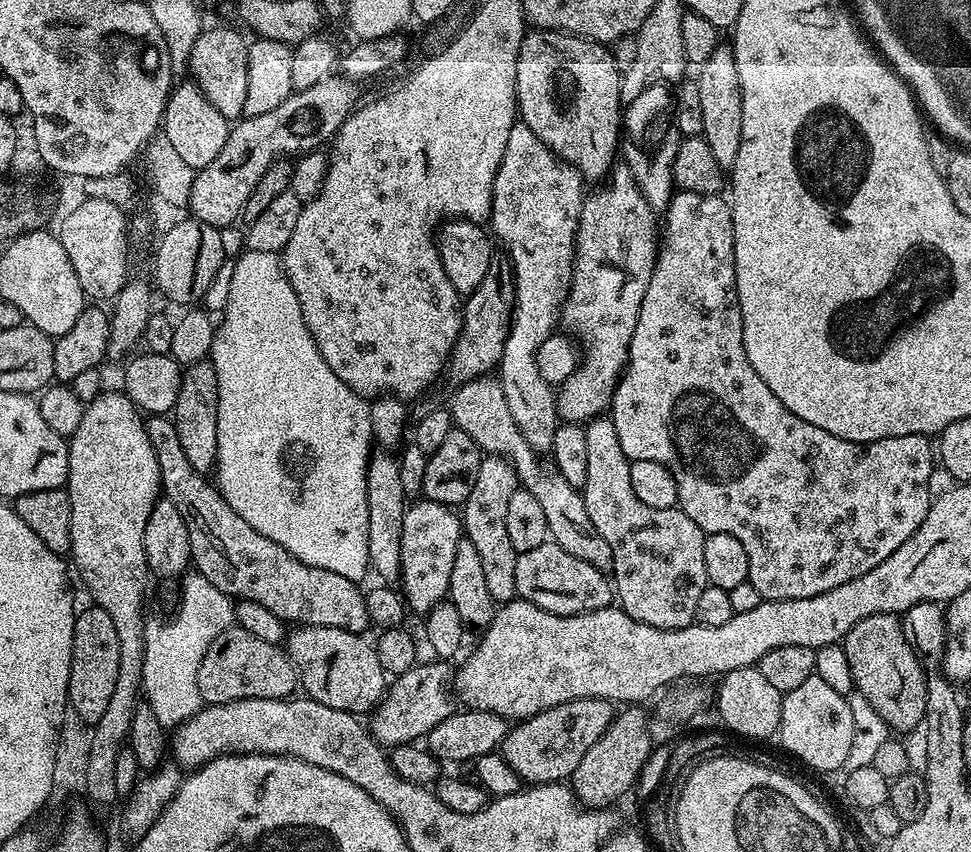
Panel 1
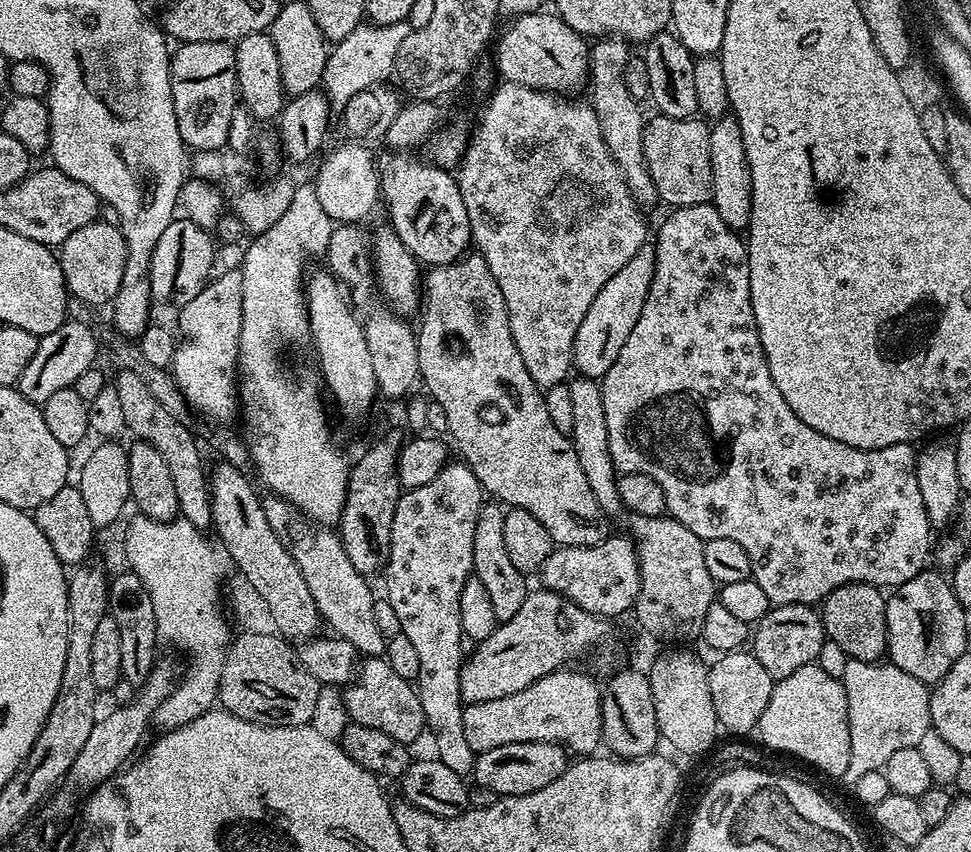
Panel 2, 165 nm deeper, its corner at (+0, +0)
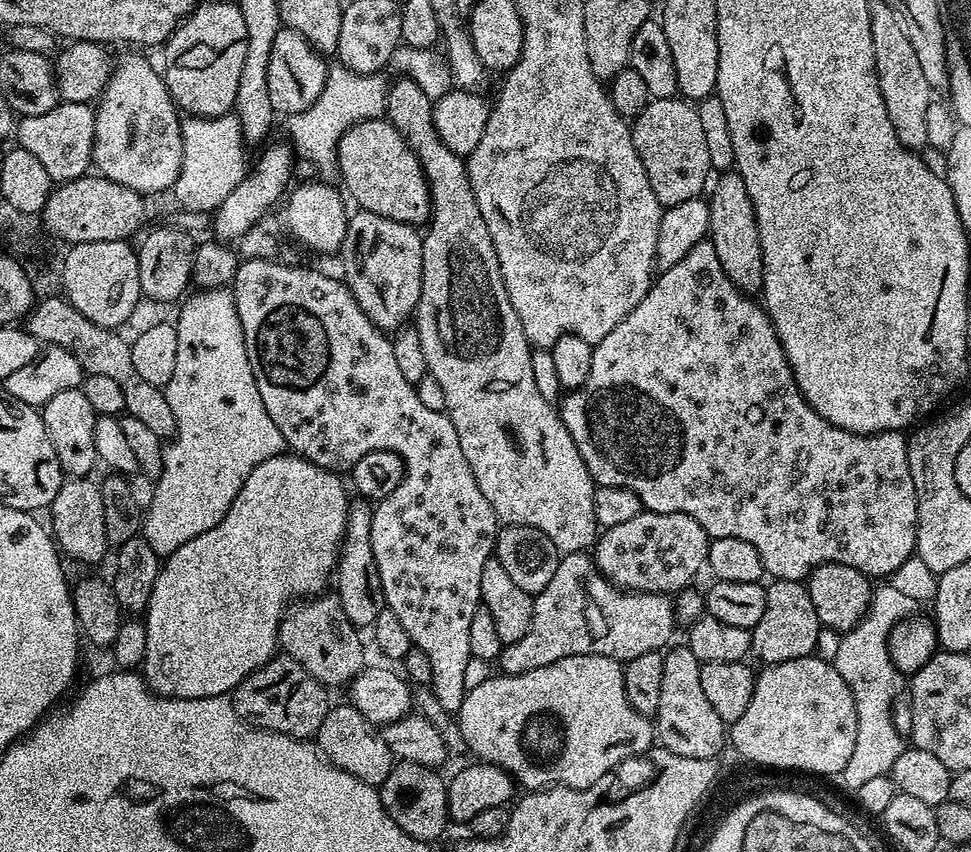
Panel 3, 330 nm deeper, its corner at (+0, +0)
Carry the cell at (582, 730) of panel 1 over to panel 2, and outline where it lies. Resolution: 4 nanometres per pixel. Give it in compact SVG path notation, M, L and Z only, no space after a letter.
M510 742L507 746L494 746L494 750L486 750L477 755L472 763L470 773L475 787L492 790L498 797L521 796L534 794L534 790L542 790L542 786L550 786L554 778L558 778L568 769L569 753L565 745L554 742Z

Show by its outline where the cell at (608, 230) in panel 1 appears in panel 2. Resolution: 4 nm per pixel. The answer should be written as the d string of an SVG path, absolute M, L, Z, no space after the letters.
M611 34L597 39L591 45L588 54L588 78L586 81L587 99L598 118L598 126L602 130L602 138L614 158L614 162L620 168L620 173L624 175L628 182L628 187L632 189L633 196L636 197L637 204L647 206L647 204L657 203L656 187L654 178L650 178L650 170L644 161L644 125L646 115L642 109L641 101L636 100L626 90L626 78L624 77L624 67L630 55L629 41Z

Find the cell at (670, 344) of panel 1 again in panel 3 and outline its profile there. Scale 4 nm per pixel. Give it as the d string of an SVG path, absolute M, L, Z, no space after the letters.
M708 238L699 240L694 246L694 250L690 250L690 254L686 254L686 258L682 258L682 262L674 262L674 266L663 269L653 279L652 289L646 294L646 298L642 298L642 302L638 302L638 306L634 306L634 310L630 310L630 314L626 314L626 318L622 318L622 322L618 322L618 326L614 326L614 330L610 330L610 334L606 334L606 338L602 338L593 347L590 376L586 378L583 386L569 391L559 401L558 411L560 417L566 426L566 430L570 432L570 438L574 440L574 446L578 446L578 454L582 454L582 462L586 462L586 470L590 470L592 481L597 486L622 486L626 490L632 490L647 511L690 514L690 518L694 518L694 522L698 522L698 526L702 526L707 530L709 537L742 538L742 542L750 542L750 546L754 546L754 550L758 550L758 558L762 558L764 571L772 580L799 580L804 582L807 581L808 575L812 573L812 569L830 562L838 562L842 566L854 566L854 570L863 572L869 578L877 578L876 576L891 577L892 573L898 570L907 559L914 556L916 550L916 491L914 490L914 478L910 478L907 439L900 432L876 432L872 436L859 436L856 432L842 430L838 426L834 426L826 418L822 418L822 414L814 411L798 390L792 368L788 365L784 347L774 330L771 318L768 317L767 312L757 301L755 304L752 300L755 299L751 295L740 292L738 286L734 286L734 282L730 282L730 278L726 276L726 270L722 270L722 262L718 262L718 254L714 254L711 239Z

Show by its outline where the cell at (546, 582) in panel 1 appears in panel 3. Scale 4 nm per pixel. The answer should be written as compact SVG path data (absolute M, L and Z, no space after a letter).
M642 510L634 518L629 518L626 522L621 522L618 526L610 526L603 529L599 533L598 539L594 545L594 559L596 561L596 569L599 570L605 578L610 581L614 587L626 592L663 592L665 594L675 594L684 591L693 583L692 579L699 574L708 562L708 545L710 537L706 529L698 526L698 522L694 522L694 518L690 518L690 514L678 514L677 512L650 512Z

